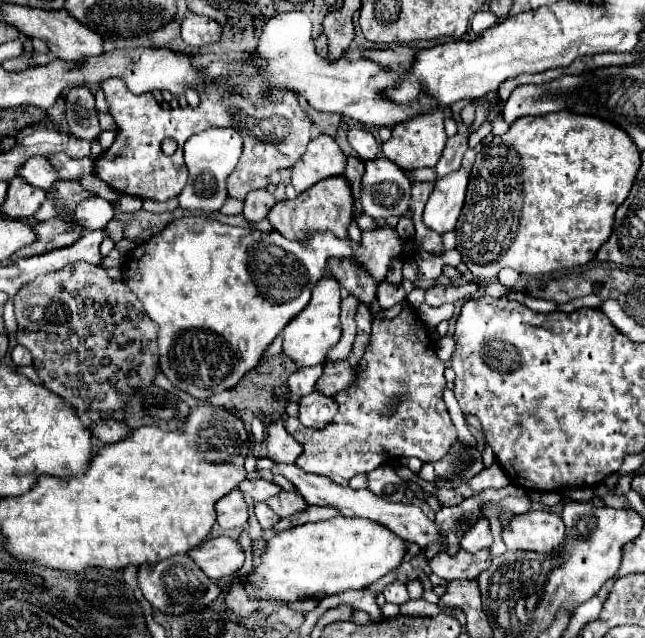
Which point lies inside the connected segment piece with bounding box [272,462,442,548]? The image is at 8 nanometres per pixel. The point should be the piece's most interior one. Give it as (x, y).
(408, 521)

